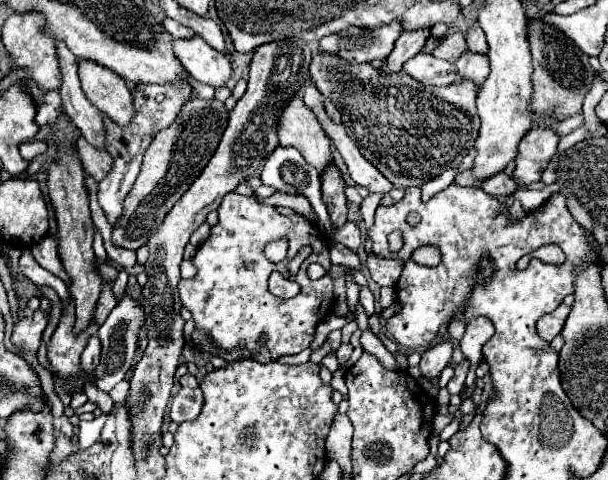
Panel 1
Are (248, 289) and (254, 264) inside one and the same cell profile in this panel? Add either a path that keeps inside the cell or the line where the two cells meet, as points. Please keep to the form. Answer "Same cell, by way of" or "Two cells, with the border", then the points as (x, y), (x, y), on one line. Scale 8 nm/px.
Same cell, by way of (258, 277)

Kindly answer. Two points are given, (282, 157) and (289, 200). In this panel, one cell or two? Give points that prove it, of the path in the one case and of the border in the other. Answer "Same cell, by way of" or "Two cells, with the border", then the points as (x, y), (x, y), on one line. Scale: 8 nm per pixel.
Two cells, with the border (276, 191), (280, 193), (305, 196), (305, 198), (307, 198), (307, 200), (309, 200), (309, 202), (311, 203), (312, 209), (316, 213), (316, 218)

